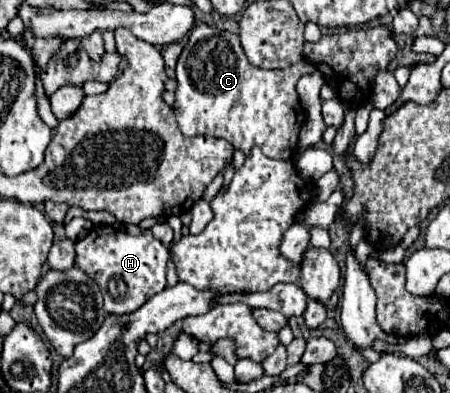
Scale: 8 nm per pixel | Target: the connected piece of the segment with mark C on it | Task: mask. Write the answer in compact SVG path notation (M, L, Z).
M197 25L193 27L189 41L177 61L177 91L175 91L175 115L177 123L183 135L195 137L195 135L213 135L227 139L233 147L239 147L249 155L249 149L253 145L261 147L261 151L267 157L273 159L291 159L293 147L297 149L299 129L305 121L305 109L299 103L299 95L295 91L295 85L301 75L311 71L311 63L301 59L301 63L295 63L287 69L273 69L265 71L259 67L253 67L239 43L239 37L225 31L221 35L221 29L215 25Z

